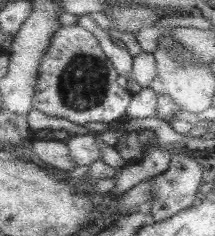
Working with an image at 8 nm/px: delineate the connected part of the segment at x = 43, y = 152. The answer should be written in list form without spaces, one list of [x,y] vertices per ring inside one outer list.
[[[32,138],[32,152],[39,156],[42,162],[49,166],[54,166],[56,170],[70,172],[77,167],[74,159],[70,156],[66,141],[59,141],[53,138]]]

